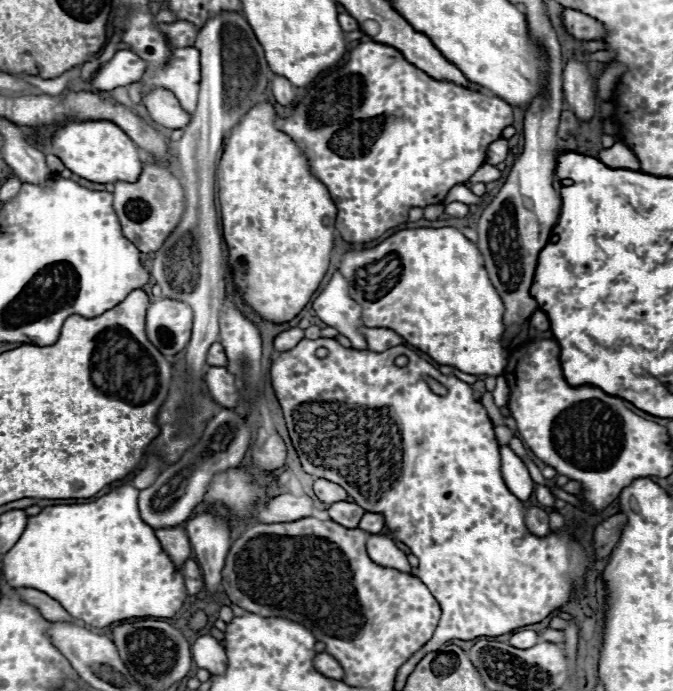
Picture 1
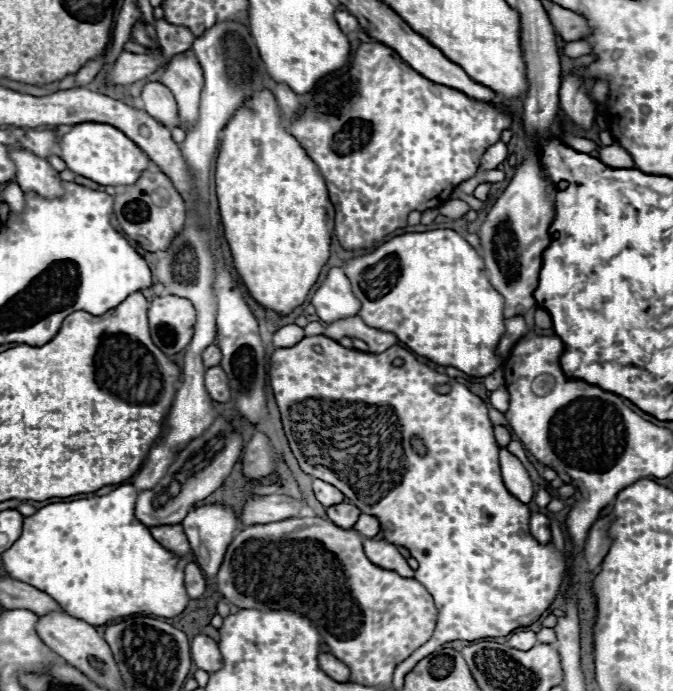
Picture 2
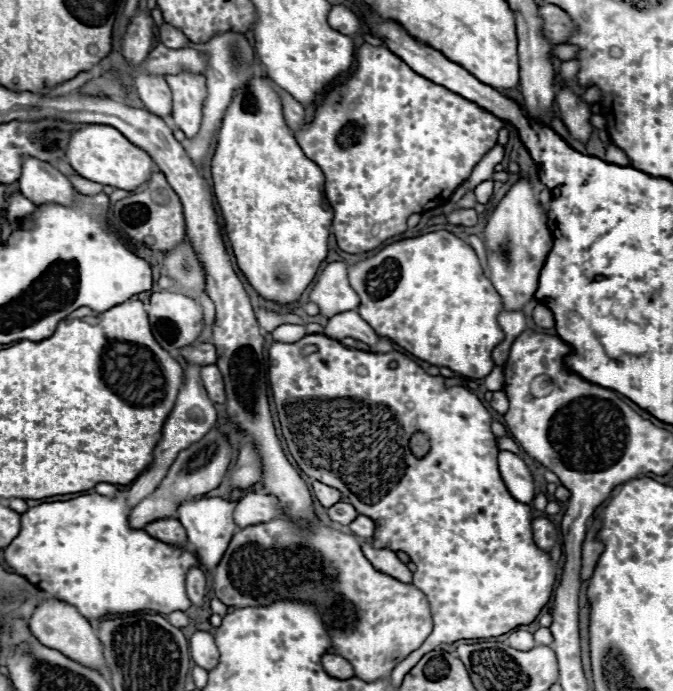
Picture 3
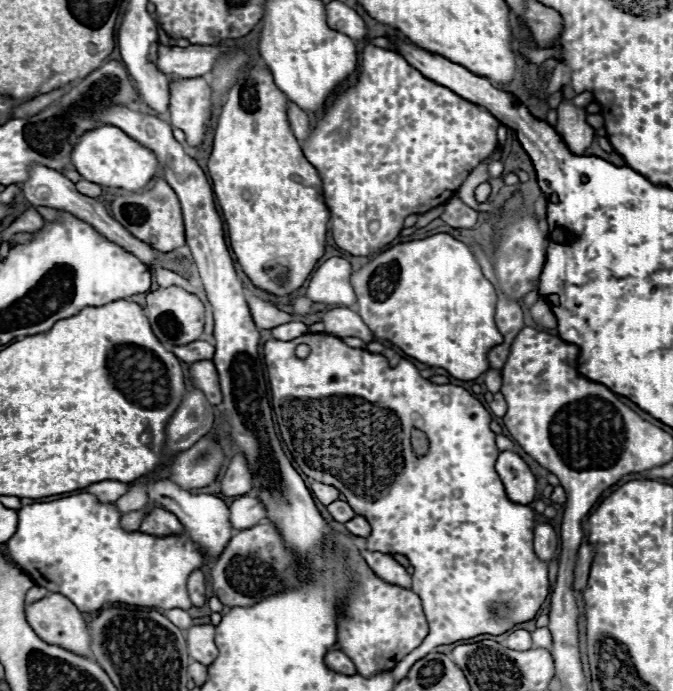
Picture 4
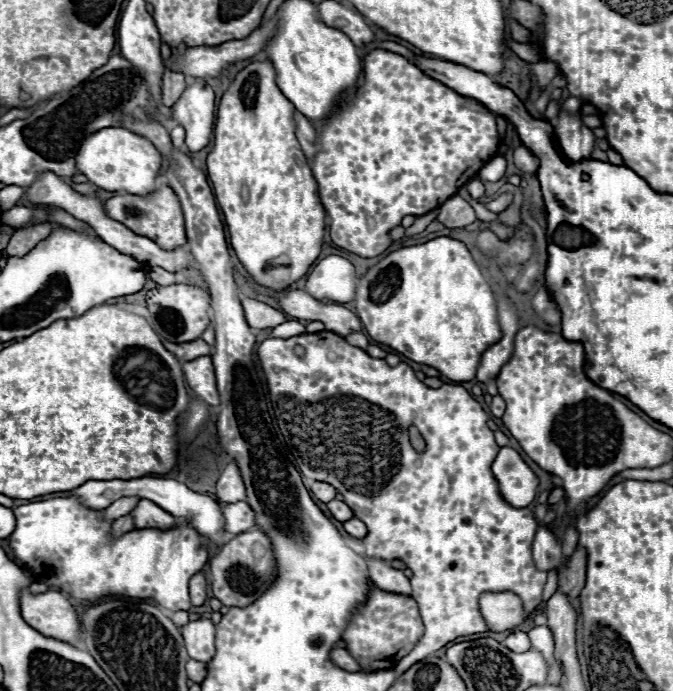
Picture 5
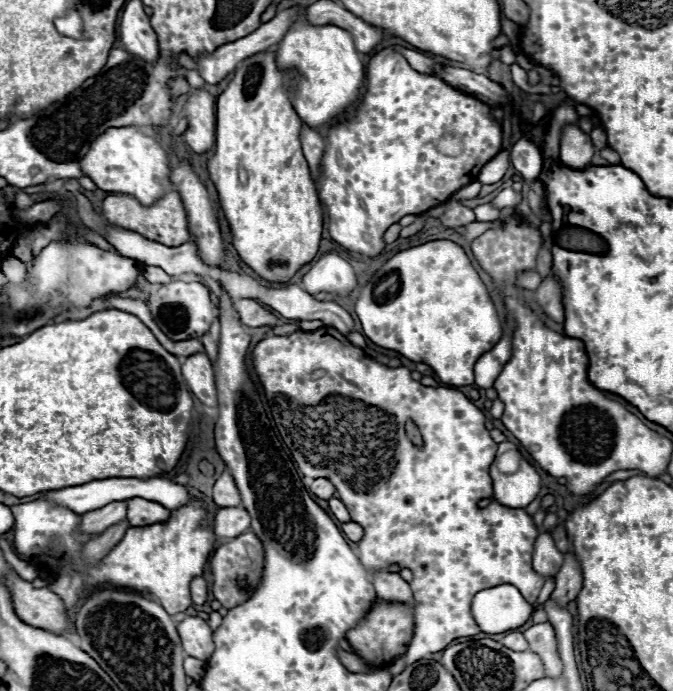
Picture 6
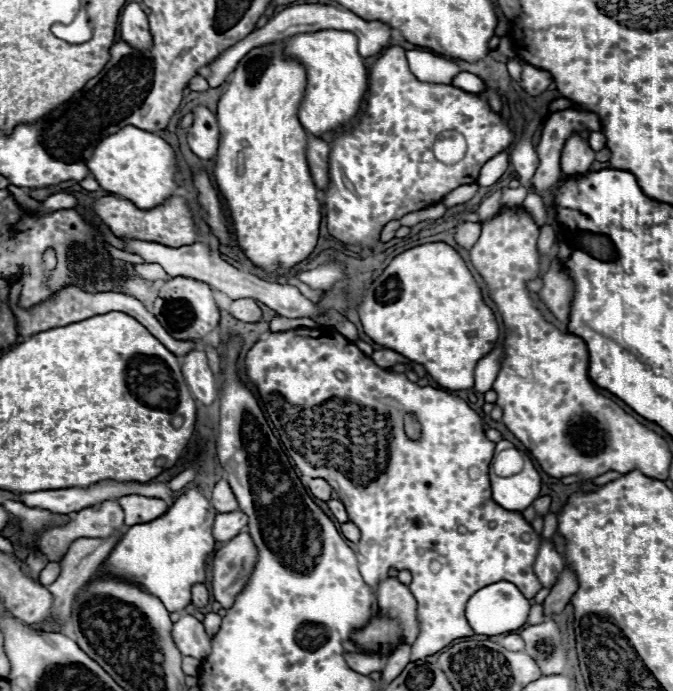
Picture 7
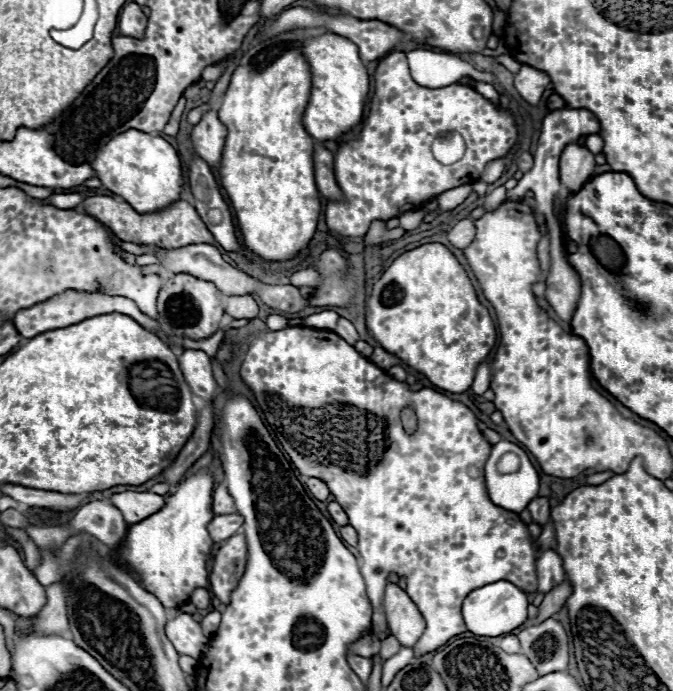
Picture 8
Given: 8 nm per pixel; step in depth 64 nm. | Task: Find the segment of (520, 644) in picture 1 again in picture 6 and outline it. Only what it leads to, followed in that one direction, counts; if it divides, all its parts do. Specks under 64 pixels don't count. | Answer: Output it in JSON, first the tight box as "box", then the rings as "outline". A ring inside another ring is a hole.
{"box":[502,632,528,652],"outline":[[[510,632],[510,634],[502,640],[502,644],[508,646],[510,650],[520,650],[520,652],[528,648],[528,642],[526,642],[526,638],[524,638],[520,632]]]}

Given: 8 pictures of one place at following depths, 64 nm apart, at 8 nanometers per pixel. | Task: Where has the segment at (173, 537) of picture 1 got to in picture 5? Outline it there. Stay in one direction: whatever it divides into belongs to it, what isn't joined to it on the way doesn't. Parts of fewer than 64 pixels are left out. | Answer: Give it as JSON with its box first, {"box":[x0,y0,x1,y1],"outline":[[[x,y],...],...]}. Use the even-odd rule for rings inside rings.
{"box":[130,500,176,530],"outline":[[[140,500],[130,514],[134,518],[136,528],[168,530],[168,528],[172,528],[176,524],[176,518],[172,514],[168,514],[166,510],[162,510],[160,506],[156,506],[150,500]]]}

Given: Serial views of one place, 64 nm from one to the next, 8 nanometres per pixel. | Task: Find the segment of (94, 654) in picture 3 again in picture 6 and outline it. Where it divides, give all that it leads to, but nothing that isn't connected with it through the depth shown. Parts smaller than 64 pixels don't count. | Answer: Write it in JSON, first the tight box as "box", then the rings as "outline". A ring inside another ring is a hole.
{"box":[2,570,68,634],"outline":[[[10,570],[2,582],[8,588],[14,612],[22,622],[54,634],[68,632],[66,608],[52,590],[34,588],[32,582],[22,580],[14,570]]]}

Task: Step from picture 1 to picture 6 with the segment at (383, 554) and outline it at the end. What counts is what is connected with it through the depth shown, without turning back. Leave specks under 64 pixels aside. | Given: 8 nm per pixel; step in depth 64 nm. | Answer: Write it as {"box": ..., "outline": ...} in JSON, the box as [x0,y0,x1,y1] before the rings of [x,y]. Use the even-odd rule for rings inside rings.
{"box":[372,572,414,606],"outline":[[[376,572],[372,578],[374,590],[378,594],[378,600],[382,602],[396,602],[396,604],[406,604],[406,606],[414,606],[414,596],[412,590],[408,586],[408,582],[404,582],[400,578],[400,574],[390,574],[390,572]]]}

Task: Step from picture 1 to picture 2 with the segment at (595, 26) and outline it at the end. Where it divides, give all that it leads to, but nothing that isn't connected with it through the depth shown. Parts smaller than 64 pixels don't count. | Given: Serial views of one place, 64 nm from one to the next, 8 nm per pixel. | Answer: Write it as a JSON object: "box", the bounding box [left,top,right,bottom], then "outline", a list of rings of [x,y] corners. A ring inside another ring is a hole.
{"box":[546,4,588,42],"outline":[[[552,4],[546,12],[548,12],[548,18],[552,22],[556,36],[560,36],[564,42],[574,42],[588,34],[588,26],[582,16],[570,12],[558,4]]]}

